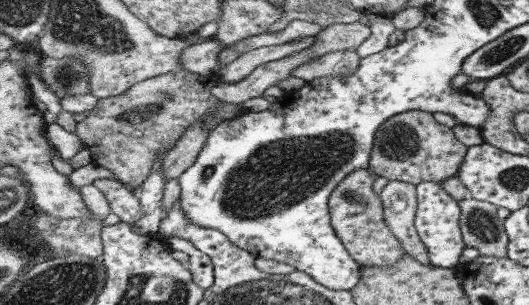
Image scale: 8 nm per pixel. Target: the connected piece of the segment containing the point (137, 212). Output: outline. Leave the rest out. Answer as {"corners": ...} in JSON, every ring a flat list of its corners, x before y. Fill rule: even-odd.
{"corners":[[96,179,93,185,104,194,110,204,110,210,122,222,132,225,140,217,144,217,142,203,138,200,136,193,124,188,120,181,116,181,116,179]]}

